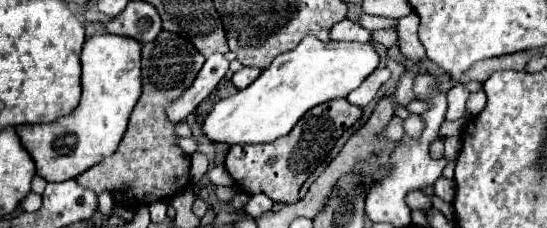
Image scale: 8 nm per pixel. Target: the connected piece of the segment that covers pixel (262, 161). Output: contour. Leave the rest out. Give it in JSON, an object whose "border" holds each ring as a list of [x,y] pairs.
{"border":[[[346,99],[330,101],[318,105],[294,125],[290,135],[280,137],[274,143],[266,145],[234,145],[226,155],[226,171],[234,177],[236,185],[242,187],[248,195],[264,193],[274,203],[294,203],[298,201],[298,191],[308,175],[328,157],[330,149],[342,137],[346,127],[354,125],[362,117],[362,109],[348,103]]]}

